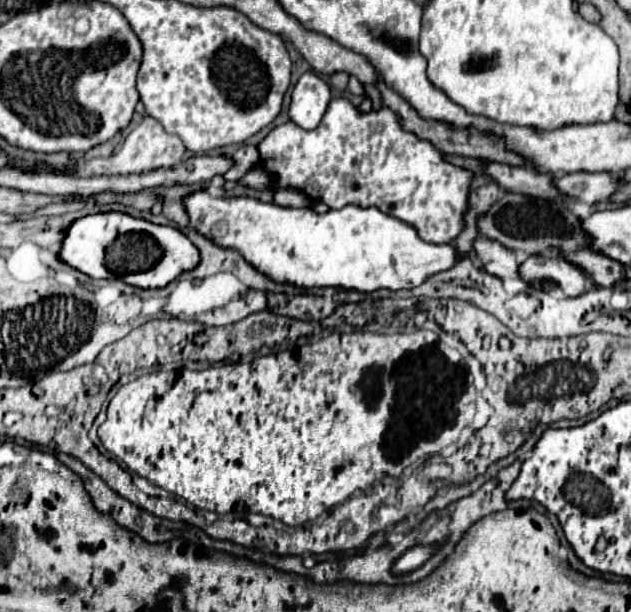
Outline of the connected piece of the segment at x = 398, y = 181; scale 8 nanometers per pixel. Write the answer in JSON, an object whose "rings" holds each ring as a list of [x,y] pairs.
{"rings":[[[338,97],[332,99],[318,129],[304,131],[288,121],[272,129],[258,149],[262,167],[278,175],[280,189],[290,187],[304,191],[314,201],[324,201],[330,209],[342,209],[346,205],[378,207],[386,215],[416,227],[418,235],[428,243],[450,243],[464,227],[462,213],[468,207],[470,173],[446,163],[432,143],[418,139],[410,131],[404,131],[398,123],[398,115],[386,107],[380,111],[360,113],[348,99]]]}

